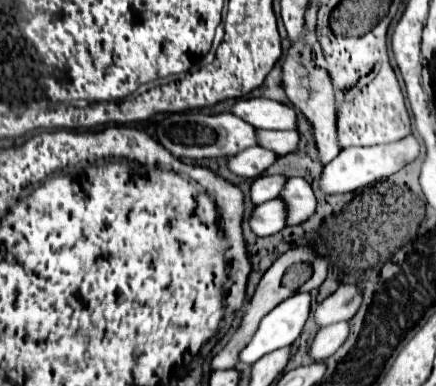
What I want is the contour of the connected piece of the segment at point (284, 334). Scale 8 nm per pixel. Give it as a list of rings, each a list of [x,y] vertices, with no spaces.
[[[295,293],[291,299],[285,299],[275,307],[267,317],[263,317],[255,337],[241,351],[243,363],[255,363],[259,357],[291,345],[299,333],[311,311],[311,295]]]

